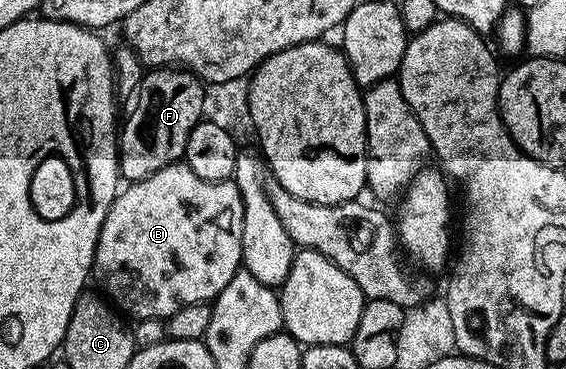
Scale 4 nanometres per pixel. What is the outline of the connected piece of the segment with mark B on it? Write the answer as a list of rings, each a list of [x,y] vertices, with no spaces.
[[[176,163],[169,167],[161,167],[153,175],[149,175],[140,181],[132,181],[126,187],[120,188],[115,194],[115,201],[109,207],[109,215],[105,215],[105,223],[101,223],[101,231],[95,248],[95,264],[93,266],[93,281],[100,285],[109,298],[110,304],[120,314],[128,313],[131,319],[149,319],[158,317],[166,319],[171,317],[181,307],[201,305],[214,301],[215,296],[225,291],[225,283],[233,279],[233,275],[242,266],[243,252],[241,251],[241,219],[243,218],[243,204],[241,203],[241,191],[235,186],[234,180],[210,181],[193,175],[193,171],[185,163]]]

